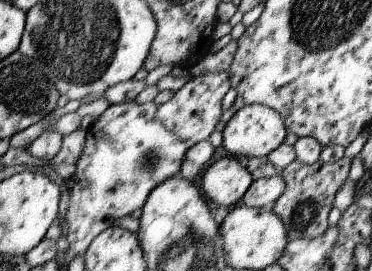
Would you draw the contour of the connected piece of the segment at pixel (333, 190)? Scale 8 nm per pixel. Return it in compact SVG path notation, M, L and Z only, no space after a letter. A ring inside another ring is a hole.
M343 157L336 163L324 163L318 160L312 165L304 165L294 160L282 173L279 173L286 185L284 193L274 203L272 213L278 215L282 223L285 223L288 241L316 239L329 228L328 213L333 208L332 203L334 203L338 189L348 179L350 165L352 165L350 157Z

